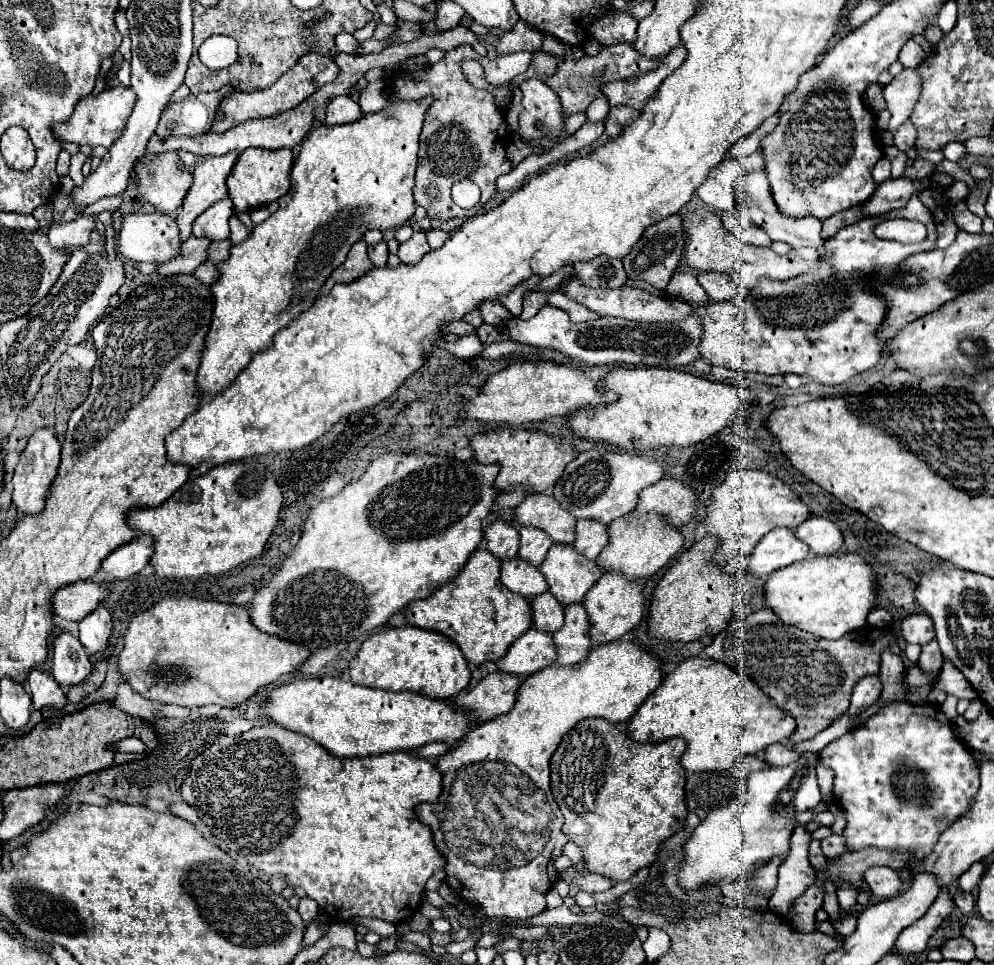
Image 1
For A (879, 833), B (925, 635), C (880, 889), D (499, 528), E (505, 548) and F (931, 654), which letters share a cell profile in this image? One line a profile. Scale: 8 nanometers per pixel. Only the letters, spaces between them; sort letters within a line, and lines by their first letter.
A
B
C
D E
F

